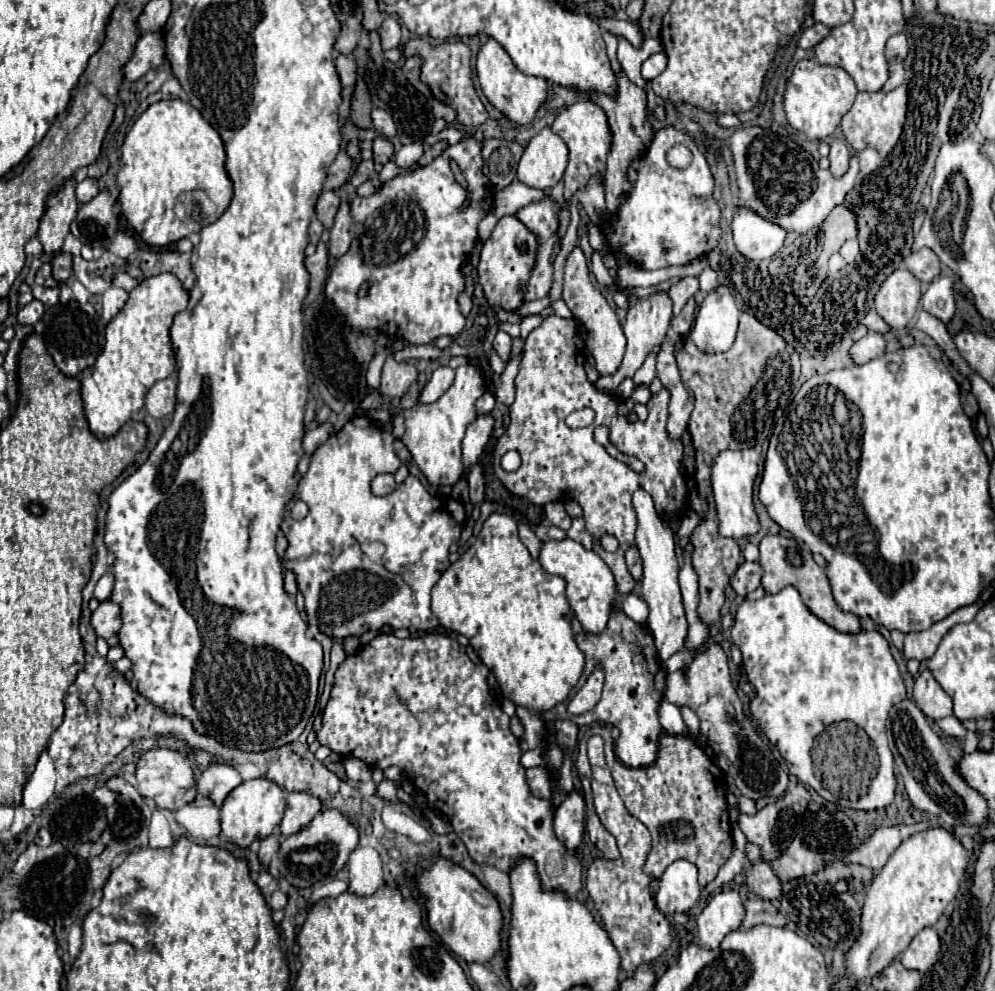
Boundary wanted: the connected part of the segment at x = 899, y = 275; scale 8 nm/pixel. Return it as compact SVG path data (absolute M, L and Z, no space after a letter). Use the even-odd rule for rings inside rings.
M896 269L876 293L874 307L878 315L896 331L902 331L918 313L920 281L906 269Z

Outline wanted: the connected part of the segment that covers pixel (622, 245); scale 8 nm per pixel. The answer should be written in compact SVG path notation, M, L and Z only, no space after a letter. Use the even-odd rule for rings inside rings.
M674 127L656 131L646 155L632 161L630 179L634 187L622 205L620 217L614 217L604 231L612 253L624 249L624 253L634 257L644 269L662 269L688 263L716 247L720 239L720 211L712 199L714 177L704 151L688 135ZM674 145L686 145L692 151L692 163L686 169L668 165L666 153Z

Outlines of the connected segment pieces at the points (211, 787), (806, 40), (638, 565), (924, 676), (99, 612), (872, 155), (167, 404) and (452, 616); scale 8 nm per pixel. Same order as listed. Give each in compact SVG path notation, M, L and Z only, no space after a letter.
M214 763L206 771L202 771L202 775L196 781L196 787L198 787L198 793L210 797L214 805L220 807L228 797L228 793L240 783L242 783L240 771L234 765Z
M814 23L812 27L808 27L802 33L802 37L798 39L798 47L814 49L814 45L818 45L818 41L822 41L822 37L826 37L826 33L830 33L830 27L822 25L822 23Z
M630 547L626 551L626 565L628 565L628 571L630 575L636 579L636 581L642 581L642 557L638 553L636 547Z
M928 669L920 673L920 677L916 679L912 695L914 695L916 705L928 719L938 721L952 715L952 699L942 691L942 687L934 681Z
M106 599L98 605L98 609L92 613L92 627L96 631L98 637L104 637L104 639L110 639L112 635L118 633L122 625L122 619L120 619L120 609L118 605L114 605L114 601Z
M866 147L862 153L858 153L858 159L860 159L860 173L862 175L876 171L878 165L882 163L882 157L874 147Z
M176 373L170 375L168 379L154 383L154 387L146 395L146 411L156 419L170 417L176 407L176 387L178 387Z
M492 513L484 521L474 545L434 585L432 613L442 627L466 635L482 663L494 673L502 693L514 705L526 707L532 713L542 715L562 703L584 673L584 653L578 649L572 631L574 611L566 597L566 579L542 571L542 565L530 557L518 537L518 521L512 515Z

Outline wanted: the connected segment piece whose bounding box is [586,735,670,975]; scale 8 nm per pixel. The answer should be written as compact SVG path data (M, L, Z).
M594 735L594 737L590 737L588 739L588 759L590 759L590 765L592 765L592 791L594 791L594 807L596 807L596 813L598 813L598 817L600 817L600 821L602 821L602 825L616 837L616 841L618 841L618 849L620 849L620 859L618 861L608 861L608 859L596 859L590 867L588 867L588 873L586 873L586 889L588 889L588 893L590 893L590 897L592 897L592 901L594 901L594 905L596 905L596 909L598 909L598 913L602 915L602 921L604 921L604 929L608 931L608 935L610 935L610 939L612 939L612 943L614 943L614 947L618 949L618 953L620 953L620 959L622 959L622 969L624 969L624 973L626 975L632 975L634 973L634 969L640 965L640 963L648 963L648 961L654 961L660 953L664 953L666 951L666 947L670 945L670 921L656 909L656 901L654 901L654 895L652 895L652 891L650 891L650 883L654 881L646 871L644 871L644 863L646 863L646 857L648 857L648 853L650 853L650 845L652 845L652 841L650 841L650 833L648 833L648 829L638 821L638 819L634 819L628 811L626 811L626 807L624 807L624 803L622 803L622 799L620 799L620 795L618 795L618 791L616 791L616 787L614 787L614 781L612 781L612 775L610 775L610 769L606 767L606 761L604 761L604 741L602 741L602 737L598 737L598 735Z

